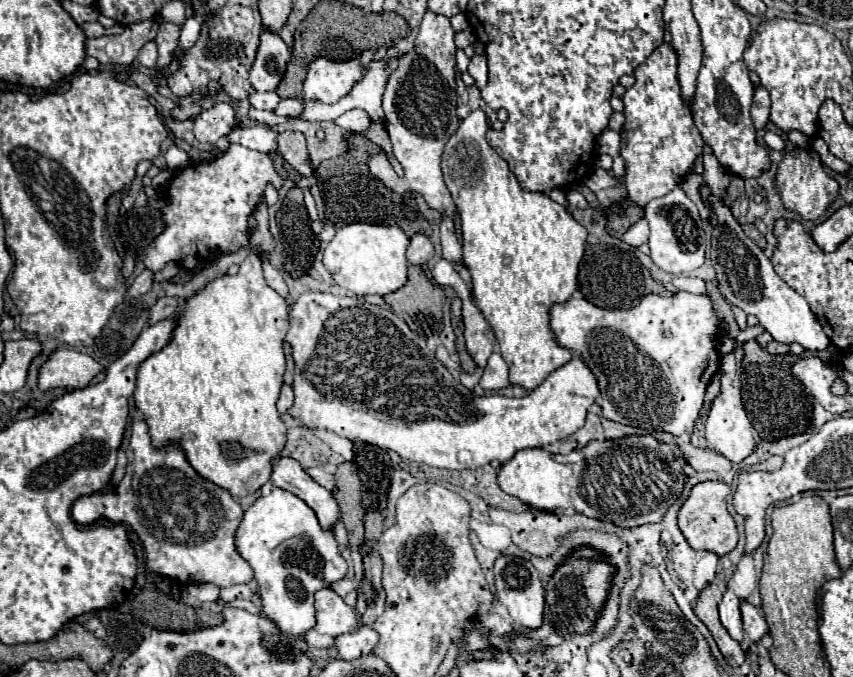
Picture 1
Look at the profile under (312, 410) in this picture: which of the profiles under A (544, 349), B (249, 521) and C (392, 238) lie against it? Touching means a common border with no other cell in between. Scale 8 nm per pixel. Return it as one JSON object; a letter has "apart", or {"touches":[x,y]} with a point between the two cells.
{"A":{"touches":[551,372]},"B":"apart","C":{"touches":[355,295]}}

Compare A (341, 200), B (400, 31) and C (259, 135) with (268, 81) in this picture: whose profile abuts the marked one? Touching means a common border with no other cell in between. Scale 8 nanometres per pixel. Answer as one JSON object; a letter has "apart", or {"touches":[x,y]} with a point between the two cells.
{"A":"apart","B":{"touches":[287,63]},"C":"apart"}

